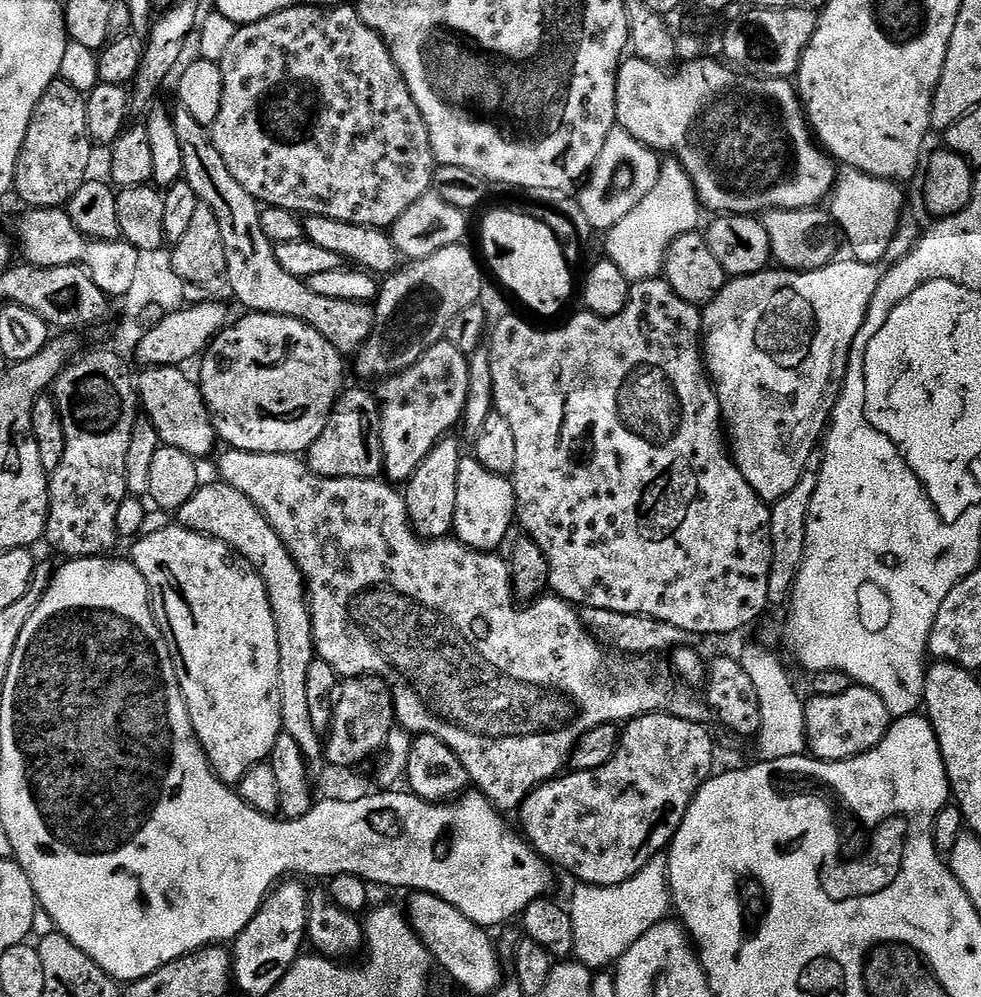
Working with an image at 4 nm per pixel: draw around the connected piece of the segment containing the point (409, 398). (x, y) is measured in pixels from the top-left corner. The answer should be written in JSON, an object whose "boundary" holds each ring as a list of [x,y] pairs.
{"boundary":[[[455,342],[430,346],[412,368],[400,373],[401,392],[379,393],[380,437],[384,451],[383,475],[389,481],[407,482],[430,454],[434,446],[449,435],[452,427],[464,419],[464,407],[470,390],[469,357]]]}

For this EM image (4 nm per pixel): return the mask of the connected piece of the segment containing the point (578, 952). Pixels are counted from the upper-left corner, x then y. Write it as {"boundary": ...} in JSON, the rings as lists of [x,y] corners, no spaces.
{"boundary":[[[645,865],[626,882],[612,887],[574,886],[568,909],[574,928],[573,957],[581,964],[593,970],[611,967],[646,929],[665,919],[664,914],[670,910],[667,871],[653,866]]]}

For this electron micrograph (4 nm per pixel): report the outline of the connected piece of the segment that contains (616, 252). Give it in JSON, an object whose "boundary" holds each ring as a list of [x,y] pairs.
{"boundary":[[[665,163],[660,169],[654,190],[650,190],[650,194],[646,194],[646,198],[642,198],[642,202],[638,202],[638,206],[626,214],[626,218],[607,229],[607,259],[612,260],[618,270],[622,270],[629,282],[659,277],[670,245],[682,234],[695,232],[701,227],[702,205],[696,199],[696,192],[688,177],[675,163],[672,164]]]}

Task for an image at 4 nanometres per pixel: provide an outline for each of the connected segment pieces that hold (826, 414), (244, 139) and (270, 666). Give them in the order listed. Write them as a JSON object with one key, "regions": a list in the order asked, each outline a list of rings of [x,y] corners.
{"regions":[[[[837,259],[819,272],[790,272],[787,270],[765,270],[755,272],[753,276],[738,276],[729,279],[712,301],[702,312],[702,351],[706,371],[715,387],[716,396],[720,400],[720,414],[727,439],[730,441],[730,455],[746,478],[749,486],[765,502],[775,502],[790,494],[794,486],[798,486],[798,478],[802,478],[808,461],[813,459],[815,450],[821,443],[830,420],[830,405],[841,387],[844,370],[848,366],[848,355],[852,349],[858,330],[862,330],[864,320],[868,317],[868,307],[874,298],[876,288],[880,285],[881,273],[875,272],[868,264],[859,264],[856,260]]],[[[300,2],[294,8],[284,8],[258,22],[237,27],[230,47],[218,63],[222,70],[224,89],[222,110],[218,110],[218,118],[210,129],[212,144],[218,154],[222,154],[222,162],[226,162],[230,174],[234,174],[242,190],[246,190],[246,194],[253,196],[261,205],[285,208],[304,216],[334,218],[354,226],[388,230],[394,222],[398,222],[398,218],[402,218],[402,214],[406,214],[406,210],[410,210],[410,206],[414,206],[414,202],[418,202],[418,198],[422,198],[433,187],[437,162],[432,156],[430,134],[426,130],[422,110],[418,110],[386,42],[377,32],[370,30],[366,22],[362,22],[355,7],[315,8],[312,4]]],[[[171,526],[172,528],[160,528],[157,532],[149,531],[141,535],[135,541],[136,544],[130,553],[132,565],[140,571],[142,578],[148,583],[148,593],[152,596],[152,613],[156,616],[158,626],[164,633],[170,633],[171,643],[174,645],[175,655],[182,671],[179,673],[180,689],[184,691],[186,710],[190,710],[190,722],[194,726],[194,734],[197,742],[208,759],[208,767],[224,784],[229,786],[239,785],[244,775],[254,766],[265,763],[271,757],[278,738],[284,732],[282,722],[282,706],[277,695],[280,687],[280,659],[278,658],[278,630],[274,626],[274,614],[270,606],[270,598],[266,586],[259,574],[253,570],[248,562],[240,557],[228,544],[216,540],[213,536],[203,536],[201,532],[191,532],[188,528]]]]}

